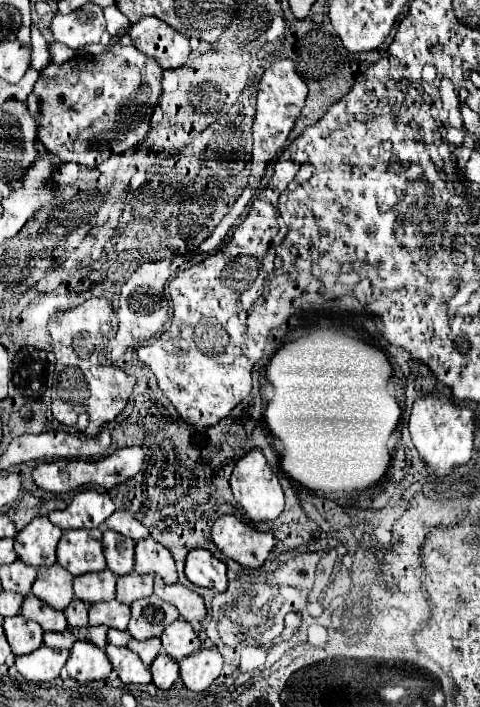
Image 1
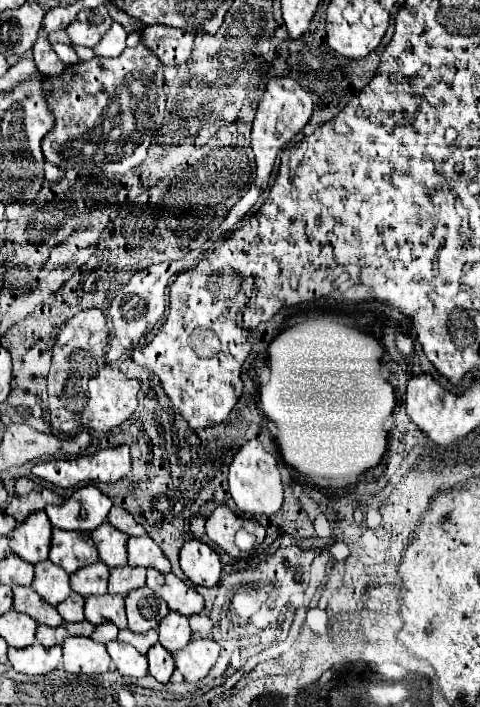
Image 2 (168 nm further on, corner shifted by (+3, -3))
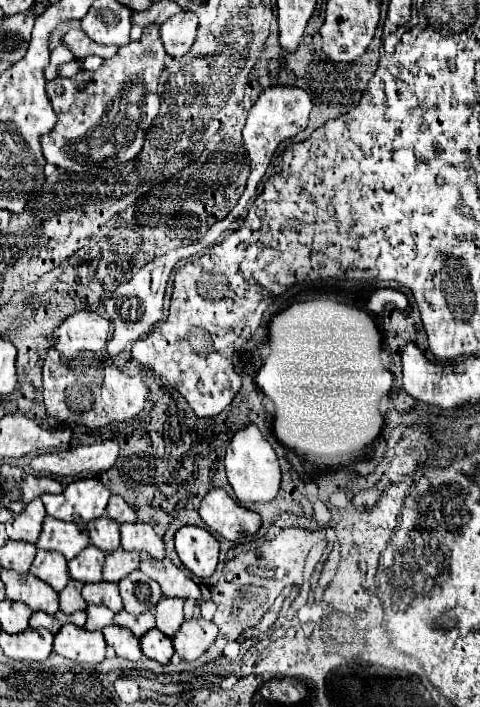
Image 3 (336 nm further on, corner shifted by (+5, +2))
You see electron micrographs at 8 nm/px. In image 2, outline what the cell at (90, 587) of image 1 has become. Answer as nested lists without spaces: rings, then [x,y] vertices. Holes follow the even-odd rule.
[[[100,560],[88,568],[80,568],[70,576],[70,588],[82,596],[92,594],[106,594],[110,568],[104,566]]]

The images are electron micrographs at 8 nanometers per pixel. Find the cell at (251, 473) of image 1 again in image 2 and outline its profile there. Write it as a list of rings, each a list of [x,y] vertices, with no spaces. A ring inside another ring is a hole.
[[[248,440],[238,450],[238,454],[230,464],[228,484],[230,484],[232,500],[242,512],[274,514],[282,508],[282,480],[280,480],[280,470],[276,466],[276,458],[270,452],[266,452],[258,440]]]

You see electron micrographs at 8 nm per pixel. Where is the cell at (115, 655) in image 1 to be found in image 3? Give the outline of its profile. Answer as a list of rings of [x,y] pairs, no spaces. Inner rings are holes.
[[[108,625],[102,629],[102,633],[108,647],[112,647],[118,657],[128,659],[128,661],[140,661],[143,655],[140,651],[140,641],[132,635],[132,631],[118,625]]]

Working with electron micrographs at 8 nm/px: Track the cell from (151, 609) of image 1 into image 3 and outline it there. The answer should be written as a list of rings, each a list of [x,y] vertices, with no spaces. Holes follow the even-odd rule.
[[[134,571],[128,577],[124,577],[120,583],[120,595],[124,601],[124,609],[132,615],[140,615],[142,611],[152,611],[154,605],[158,605],[158,599],[162,599],[162,591],[154,579],[144,575],[142,571]]]

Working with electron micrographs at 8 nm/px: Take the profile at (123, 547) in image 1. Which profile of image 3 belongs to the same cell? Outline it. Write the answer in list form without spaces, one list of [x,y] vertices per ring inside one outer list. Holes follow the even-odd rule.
[[[100,517],[94,519],[86,525],[92,543],[104,551],[104,553],[112,553],[120,547],[120,525],[114,523],[114,519],[110,517]]]

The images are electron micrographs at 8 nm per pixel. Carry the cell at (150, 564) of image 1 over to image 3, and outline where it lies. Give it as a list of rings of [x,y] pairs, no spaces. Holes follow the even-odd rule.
[[[124,523],[122,525],[122,549],[148,553],[154,559],[164,559],[164,543],[146,523]]]

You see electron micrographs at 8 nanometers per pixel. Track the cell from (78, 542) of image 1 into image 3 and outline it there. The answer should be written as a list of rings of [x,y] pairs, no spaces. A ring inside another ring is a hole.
[[[54,517],[44,519],[42,533],[36,543],[36,547],[42,547],[46,551],[62,553],[68,561],[74,559],[88,545],[90,545],[90,537],[82,527],[78,527],[76,523],[62,523]]]

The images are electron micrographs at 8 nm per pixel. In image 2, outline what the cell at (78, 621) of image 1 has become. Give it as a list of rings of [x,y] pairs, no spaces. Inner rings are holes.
[[[70,592],[70,596],[60,602],[58,606],[60,616],[64,618],[64,622],[82,622],[84,620],[84,598],[76,592]]]

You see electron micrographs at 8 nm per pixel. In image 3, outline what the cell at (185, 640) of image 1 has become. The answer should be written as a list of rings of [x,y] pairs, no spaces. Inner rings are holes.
[[[164,597],[160,603],[154,607],[156,615],[156,629],[162,631],[166,637],[172,637],[178,627],[184,623],[184,613],[182,613],[182,599],[172,599]]]

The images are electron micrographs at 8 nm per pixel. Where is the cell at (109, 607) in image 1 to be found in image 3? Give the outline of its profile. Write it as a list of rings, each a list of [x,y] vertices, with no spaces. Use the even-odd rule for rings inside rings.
[[[88,583],[82,589],[82,597],[88,605],[104,605],[108,609],[112,609],[114,613],[122,611],[122,599],[118,593],[118,585],[116,583]]]

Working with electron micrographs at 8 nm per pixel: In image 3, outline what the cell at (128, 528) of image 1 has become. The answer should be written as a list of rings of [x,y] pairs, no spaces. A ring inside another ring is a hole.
[[[112,495],[112,497],[110,497],[108,507],[106,507],[106,513],[108,513],[108,517],[112,517],[114,521],[118,521],[120,525],[122,525],[122,523],[136,523],[136,521],[138,521],[138,517],[136,517],[136,513],[130,509],[130,505],[128,505],[122,497],[118,497],[118,495]]]

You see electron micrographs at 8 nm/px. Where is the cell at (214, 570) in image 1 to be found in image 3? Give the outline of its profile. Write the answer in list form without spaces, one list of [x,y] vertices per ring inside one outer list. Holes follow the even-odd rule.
[[[186,525],[176,533],[176,553],[188,571],[210,577],[218,563],[218,541],[206,529]]]

